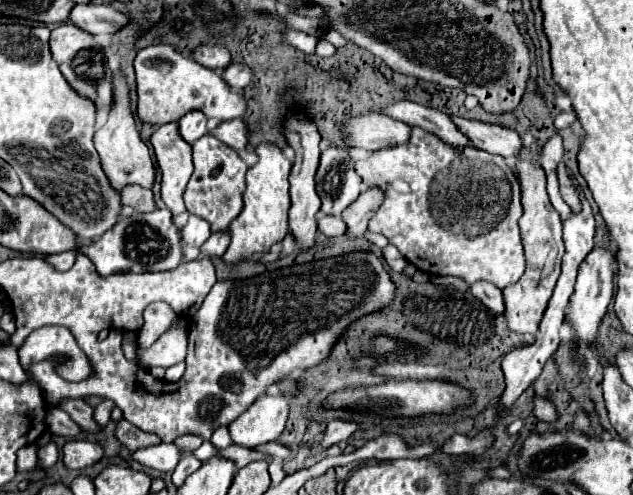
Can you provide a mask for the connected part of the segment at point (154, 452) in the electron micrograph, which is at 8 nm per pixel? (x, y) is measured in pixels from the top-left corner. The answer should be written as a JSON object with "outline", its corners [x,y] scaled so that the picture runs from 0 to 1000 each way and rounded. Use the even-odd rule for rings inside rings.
{"outline":[[[250,897],[250,901],[215,909],[209,925],[227,941],[243,945],[243,949],[272,954],[284,929],[284,917],[288,913],[278,897]]]}

